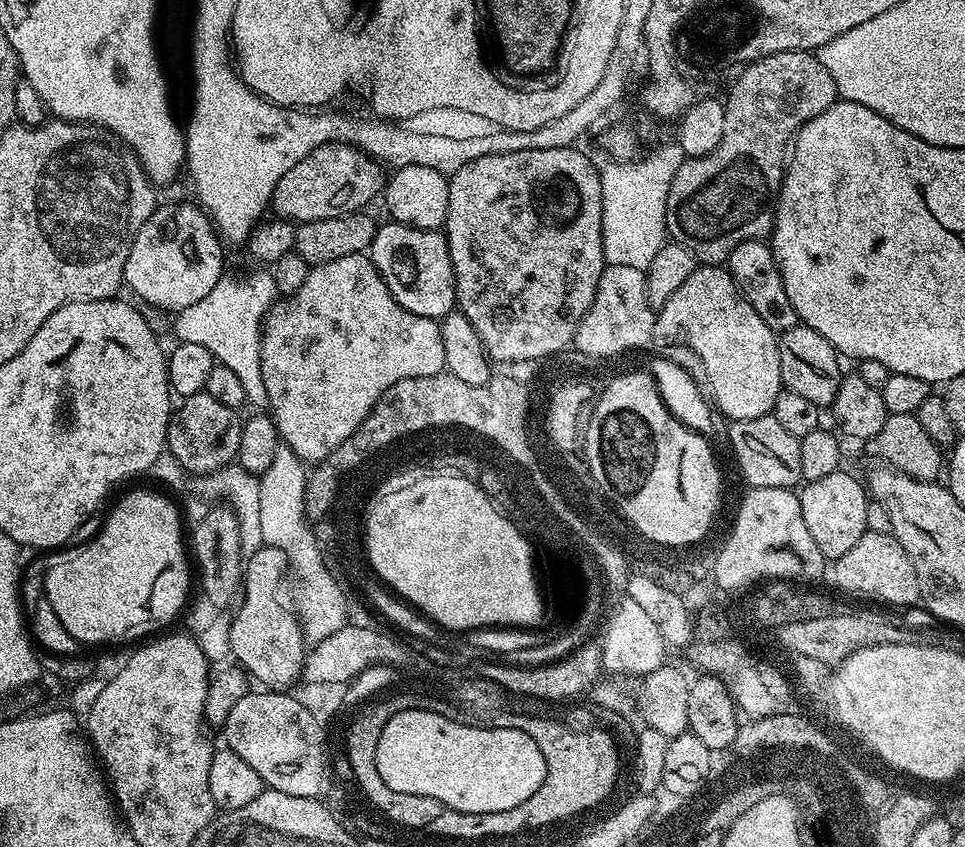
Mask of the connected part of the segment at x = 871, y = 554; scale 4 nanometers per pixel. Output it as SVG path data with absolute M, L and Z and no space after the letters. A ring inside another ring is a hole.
M864 532L846 554L831 561L826 576L832 579L838 591L849 592L852 596L865 596L884 604L912 604L920 600L920 576L914 574L914 562L910 562L906 550L902 550L891 532Z

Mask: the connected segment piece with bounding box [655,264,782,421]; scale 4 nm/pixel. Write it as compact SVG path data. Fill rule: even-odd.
M697 266L656 312L655 335L685 344L700 359L704 376L712 387L711 399L719 411L721 408L728 415L729 421L771 413L782 391L778 336L758 318L754 306L746 302L727 267Z

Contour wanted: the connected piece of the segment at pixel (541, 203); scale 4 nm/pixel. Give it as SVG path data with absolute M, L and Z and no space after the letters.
M569 146L567 148L555 148L554 150L514 150L513 152L499 152L498 154L486 154L482 158L474 158L470 162L463 164L456 172L451 173L448 181L448 189L450 190L450 202L446 210L446 218L444 219L443 233L448 238L448 249L450 250L450 262L454 270L454 278L456 279L456 308L470 322L470 326L474 326L474 330L478 334L478 338L482 342L484 351L488 353L489 361L500 364L520 364L523 360L540 360L543 356L552 356L555 352L560 352L564 347L573 343L576 335L576 327L580 325L580 319L586 314L586 310L592 305L592 299L596 293L598 286L598 278L602 274L602 270L606 267L603 252L603 188L600 181L601 169L592 165L592 160L584 152L579 152L579 147Z

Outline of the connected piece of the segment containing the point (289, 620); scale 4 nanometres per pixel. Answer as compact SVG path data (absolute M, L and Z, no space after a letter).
M261 546L257 552L247 557L242 568L242 595L235 605L236 613L230 616L229 644L231 659L248 673L257 685L273 692L291 689L291 684L301 679L306 655L304 629L293 609L280 601L280 583L284 580L284 572L289 571L288 559L282 550Z

